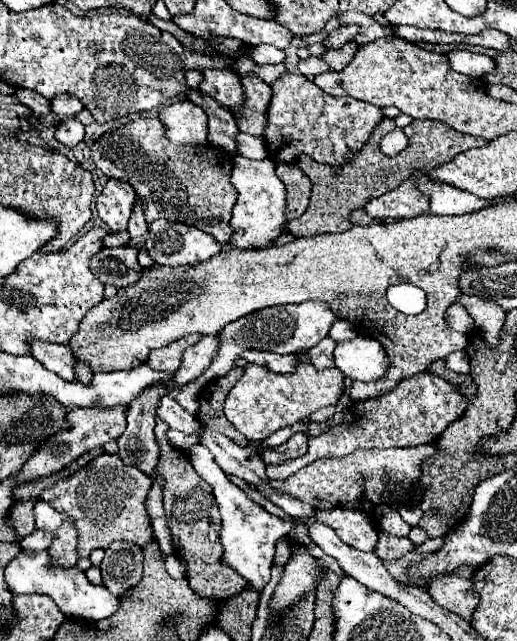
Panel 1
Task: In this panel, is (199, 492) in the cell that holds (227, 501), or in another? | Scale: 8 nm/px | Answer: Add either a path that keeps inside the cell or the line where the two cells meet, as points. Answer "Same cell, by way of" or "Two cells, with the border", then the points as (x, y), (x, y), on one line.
Two cells, with the border (192, 466), (200, 475), (200, 478), (203, 478), (212, 487), (213, 497), (216, 499), (217, 509), (219, 509), (221, 516), (222, 528)

